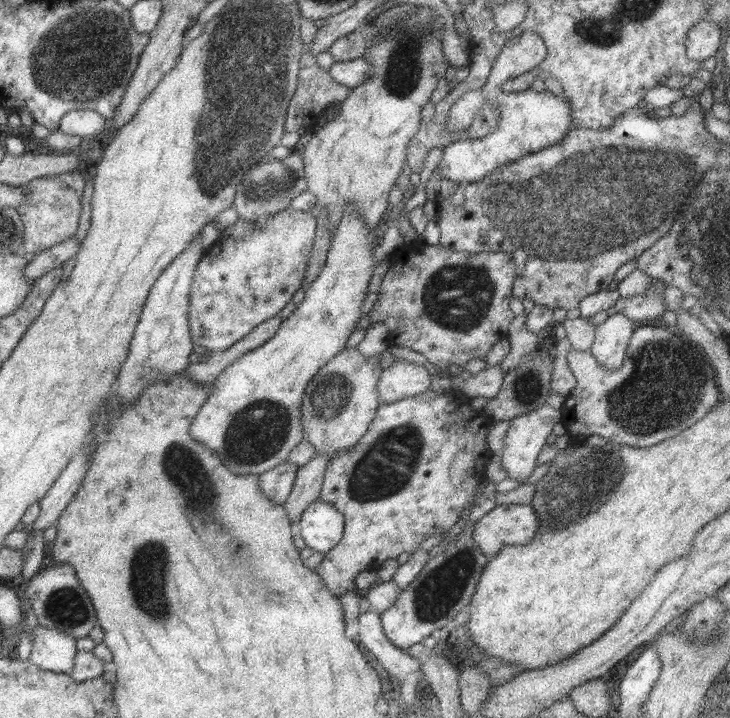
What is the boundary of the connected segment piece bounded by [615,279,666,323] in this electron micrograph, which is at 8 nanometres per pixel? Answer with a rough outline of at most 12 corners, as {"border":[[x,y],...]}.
{"border":[[653,279],[646,294],[616,300],[615,309],[633,323],[666,312],[665,284]]}

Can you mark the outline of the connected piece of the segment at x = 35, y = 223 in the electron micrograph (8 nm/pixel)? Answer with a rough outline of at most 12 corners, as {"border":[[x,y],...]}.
{"border":[[67,172],[22,187],[21,252],[74,235],[86,180]]}

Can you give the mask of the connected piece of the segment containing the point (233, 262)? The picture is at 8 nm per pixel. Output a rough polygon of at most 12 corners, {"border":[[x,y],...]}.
{"border":[[285,207],[199,260],[187,326],[207,354],[301,287],[316,217]]}

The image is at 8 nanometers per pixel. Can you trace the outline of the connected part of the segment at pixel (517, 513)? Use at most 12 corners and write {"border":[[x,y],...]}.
{"border":[[502,503],[470,538],[489,559],[529,542],[539,521],[529,504]]}

